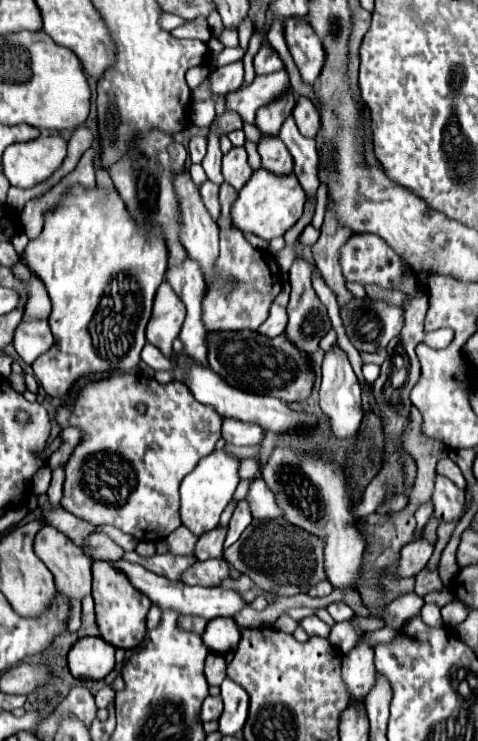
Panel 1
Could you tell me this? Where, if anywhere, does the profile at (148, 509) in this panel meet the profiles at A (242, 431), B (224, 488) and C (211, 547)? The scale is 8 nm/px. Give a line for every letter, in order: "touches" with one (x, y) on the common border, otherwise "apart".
A: touches (221, 427)
B: touches (182, 480)
C: apart

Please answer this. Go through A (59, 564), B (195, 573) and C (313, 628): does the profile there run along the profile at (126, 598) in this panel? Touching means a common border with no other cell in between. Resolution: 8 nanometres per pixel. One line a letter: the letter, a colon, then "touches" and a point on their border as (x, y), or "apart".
A: touches (91, 577)
B: apart
C: apart

